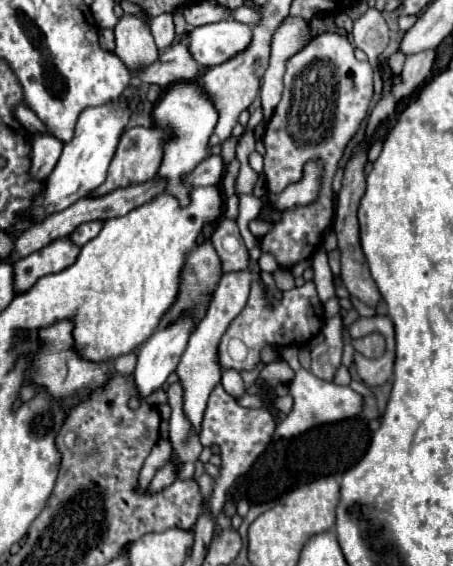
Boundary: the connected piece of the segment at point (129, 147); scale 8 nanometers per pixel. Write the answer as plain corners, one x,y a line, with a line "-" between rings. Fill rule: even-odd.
133,127
133,133
123,133
121,145
117,147
117,153
111,161
107,181
97,191
93,191
93,195
105,195
105,193
111,193
113,189
153,179
159,165
161,165
163,147
165,147
165,141
169,137
171,137
171,131
161,129
161,127

